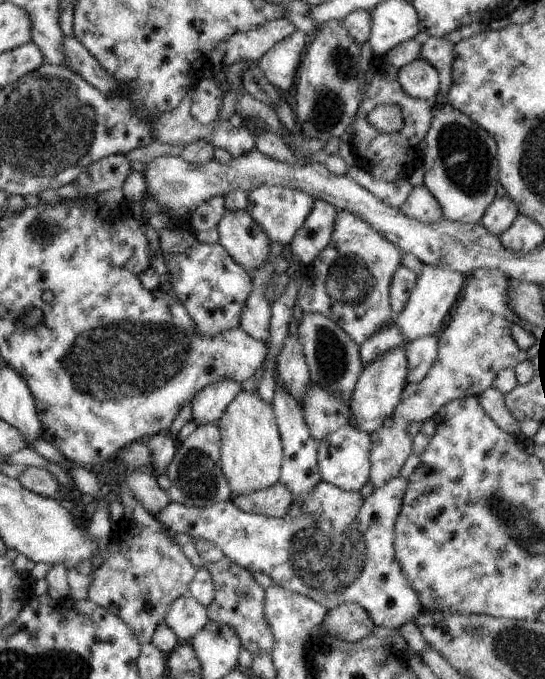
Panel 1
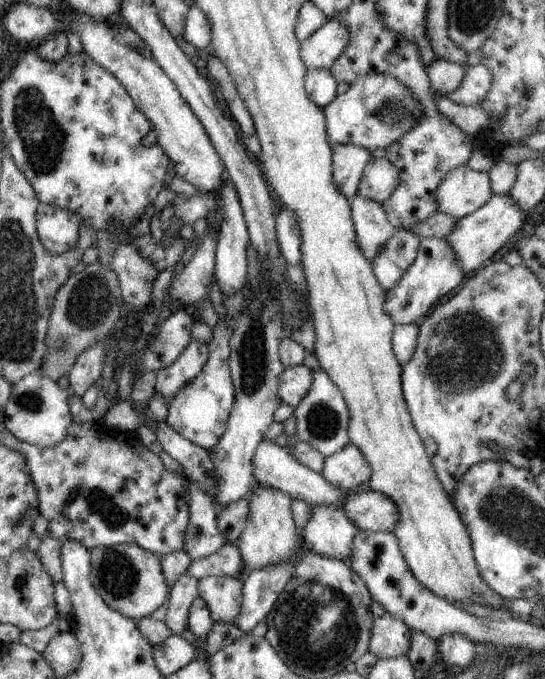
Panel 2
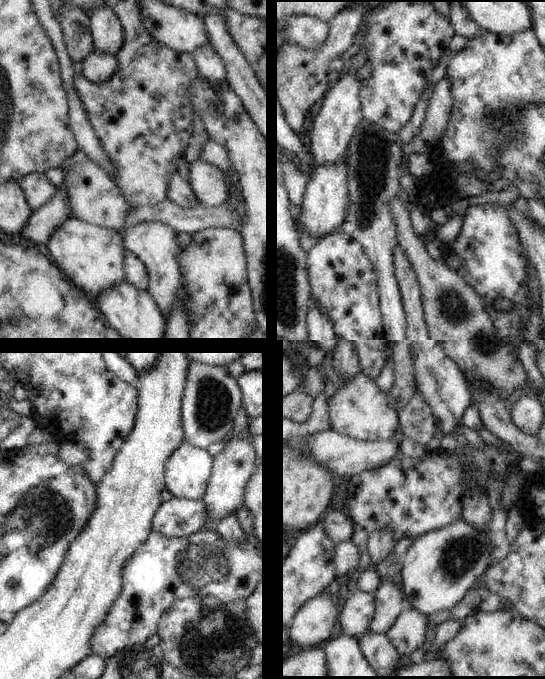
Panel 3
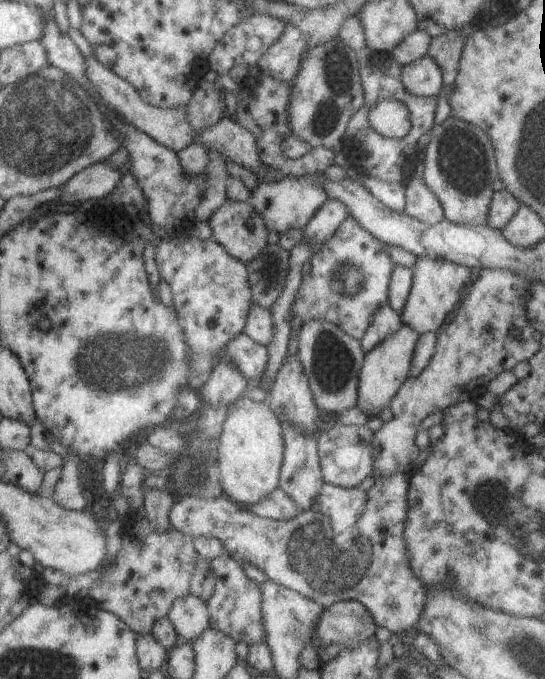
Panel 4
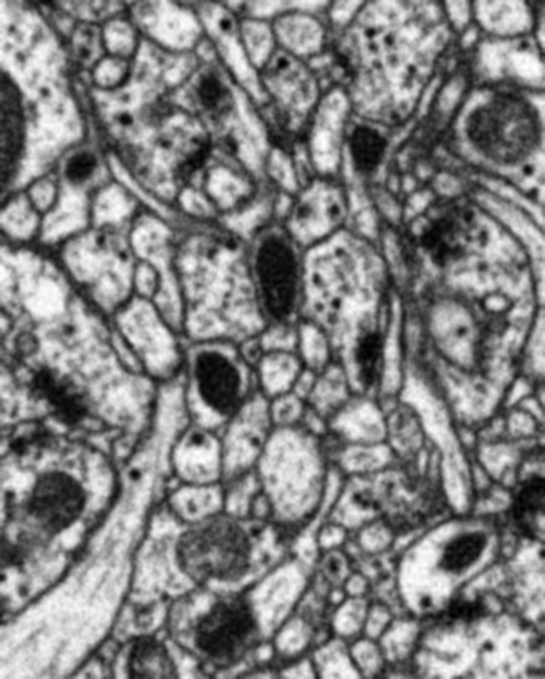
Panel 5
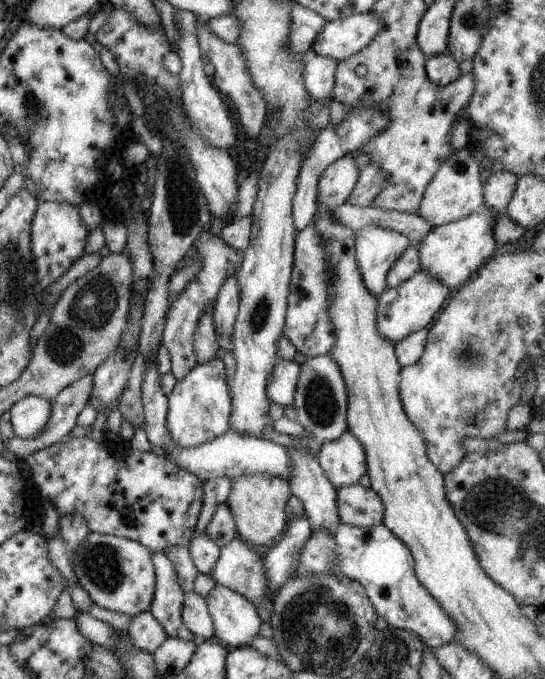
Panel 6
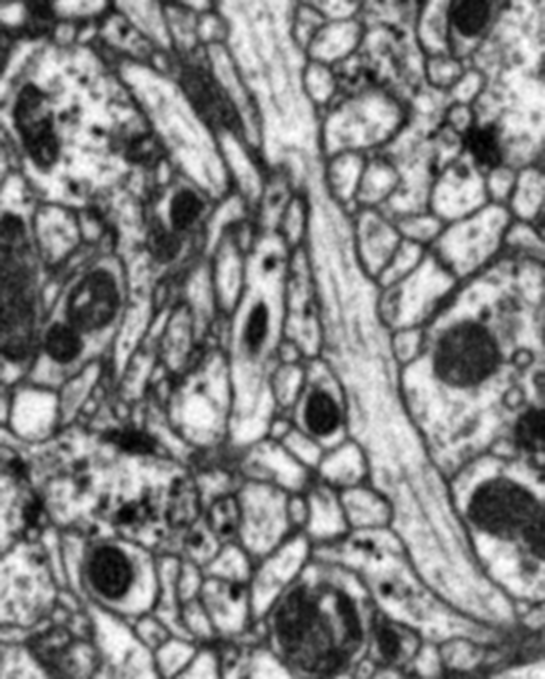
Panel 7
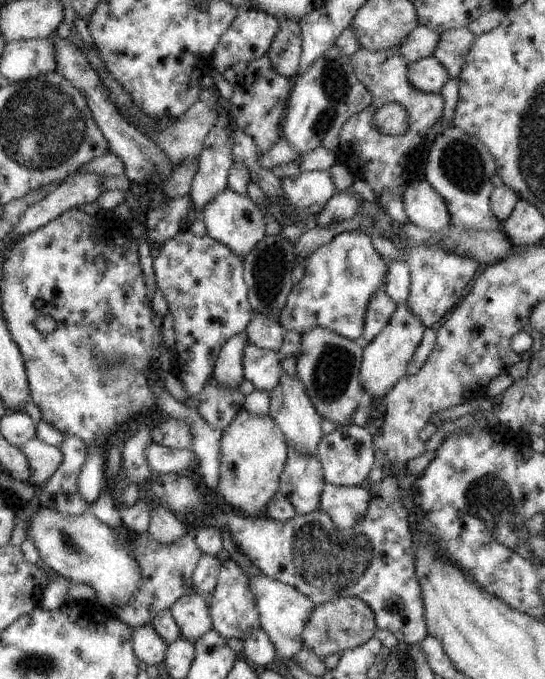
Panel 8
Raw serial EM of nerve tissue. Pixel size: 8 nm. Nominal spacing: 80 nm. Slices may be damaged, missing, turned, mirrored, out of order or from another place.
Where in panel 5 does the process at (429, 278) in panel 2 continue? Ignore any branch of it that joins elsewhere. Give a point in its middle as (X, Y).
(143, 329)

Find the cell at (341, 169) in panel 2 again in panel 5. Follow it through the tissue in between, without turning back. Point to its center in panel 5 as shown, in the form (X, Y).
(228, 191)

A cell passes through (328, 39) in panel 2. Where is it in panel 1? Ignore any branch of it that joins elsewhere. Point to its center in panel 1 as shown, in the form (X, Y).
(392, 22)

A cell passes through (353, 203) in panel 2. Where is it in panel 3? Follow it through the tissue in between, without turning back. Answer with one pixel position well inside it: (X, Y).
(155, 244)

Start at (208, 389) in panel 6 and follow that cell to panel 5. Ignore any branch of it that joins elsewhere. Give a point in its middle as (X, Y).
(360, 421)

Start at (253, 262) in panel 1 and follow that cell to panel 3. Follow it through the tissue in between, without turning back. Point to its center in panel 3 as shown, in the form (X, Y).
(326, 203)

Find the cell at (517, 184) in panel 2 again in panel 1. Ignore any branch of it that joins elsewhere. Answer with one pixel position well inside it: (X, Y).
(524, 236)

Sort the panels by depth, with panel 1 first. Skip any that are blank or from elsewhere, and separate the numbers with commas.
1, 4, 8, 5, 3, 6, 7, 2

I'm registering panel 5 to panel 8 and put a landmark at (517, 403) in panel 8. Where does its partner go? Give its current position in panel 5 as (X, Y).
(27, 403)

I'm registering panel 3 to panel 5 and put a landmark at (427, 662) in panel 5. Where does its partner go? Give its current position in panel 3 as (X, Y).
(437, 658)

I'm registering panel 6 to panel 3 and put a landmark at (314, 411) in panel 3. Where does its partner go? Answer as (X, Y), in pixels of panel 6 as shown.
(240, 415)

